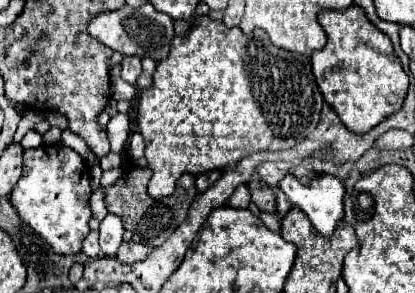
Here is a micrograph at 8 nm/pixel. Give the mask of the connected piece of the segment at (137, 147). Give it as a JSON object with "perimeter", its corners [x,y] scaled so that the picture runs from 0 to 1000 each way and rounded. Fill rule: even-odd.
{"perimeter":[[[337,457],[318,464],[318,471],[313,471],[313,532],[318,532],[323,546],[333,546],[333,539],[347,532],[347,512],[352,512],[352,485],[342,478],[342,464],[337,464]]]}

